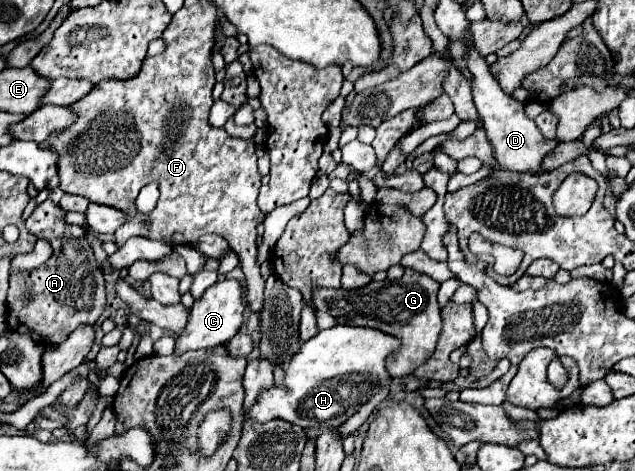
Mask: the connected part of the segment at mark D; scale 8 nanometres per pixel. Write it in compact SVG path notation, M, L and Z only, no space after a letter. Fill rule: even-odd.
M469 49L469 59L467 59L467 69L473 73L473 101L475 107L481 115L483 127L487 131L487 137L495 149L495 159L501 165L501 169L509 169L509 171L521 171L521 173L539 173L539 165L541 159L555 147L555 139L543 139L543 135L539 133L537 125L525 117L523 109L525 105L521 101L517 101L515 97L507 95L499 83L493 79L493 75L489 73L489 65L485 63L485 59L481 55L477 55L473 49Z

